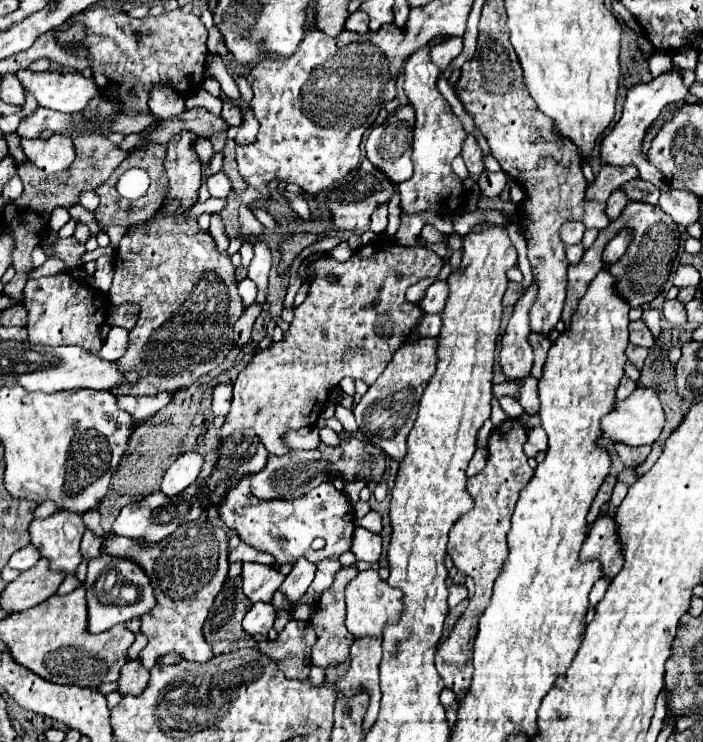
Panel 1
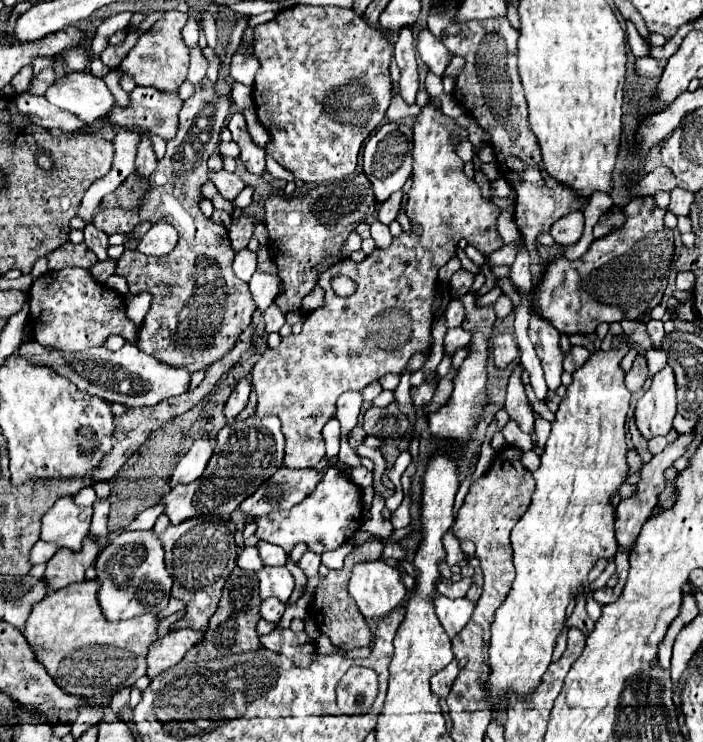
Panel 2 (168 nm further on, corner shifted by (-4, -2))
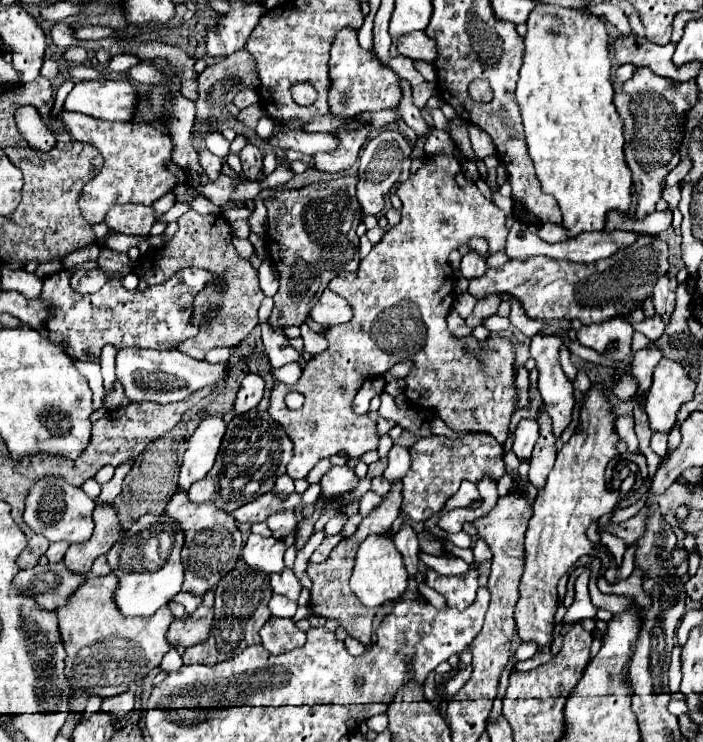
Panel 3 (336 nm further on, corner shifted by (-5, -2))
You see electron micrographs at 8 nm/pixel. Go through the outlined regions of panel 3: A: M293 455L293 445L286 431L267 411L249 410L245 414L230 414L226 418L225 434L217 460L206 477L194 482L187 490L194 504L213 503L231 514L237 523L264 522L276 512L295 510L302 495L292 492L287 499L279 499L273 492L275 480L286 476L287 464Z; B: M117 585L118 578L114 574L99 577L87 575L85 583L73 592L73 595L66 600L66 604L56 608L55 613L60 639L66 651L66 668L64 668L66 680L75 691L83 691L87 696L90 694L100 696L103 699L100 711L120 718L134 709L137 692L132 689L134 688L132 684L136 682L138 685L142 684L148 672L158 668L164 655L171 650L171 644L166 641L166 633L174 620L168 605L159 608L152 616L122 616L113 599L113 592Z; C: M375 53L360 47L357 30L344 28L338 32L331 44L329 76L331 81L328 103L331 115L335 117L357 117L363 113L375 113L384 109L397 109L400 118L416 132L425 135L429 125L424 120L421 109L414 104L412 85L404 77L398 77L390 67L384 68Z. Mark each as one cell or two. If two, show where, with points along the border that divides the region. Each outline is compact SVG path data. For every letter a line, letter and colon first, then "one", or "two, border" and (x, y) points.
A: two, border (272, 491), (267, 491), (257, 498), (242, 504), (230, 513)
B: two, border (132, 689), (117, 694), (103, 699)
C: two, border (400, 78), (401, 95), (396, 106), (397, 108)

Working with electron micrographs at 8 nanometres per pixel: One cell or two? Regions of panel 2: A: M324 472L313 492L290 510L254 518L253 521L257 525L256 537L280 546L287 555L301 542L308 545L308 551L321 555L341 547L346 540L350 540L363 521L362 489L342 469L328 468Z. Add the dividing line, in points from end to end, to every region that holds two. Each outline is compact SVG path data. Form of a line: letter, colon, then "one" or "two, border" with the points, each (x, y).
A: one

